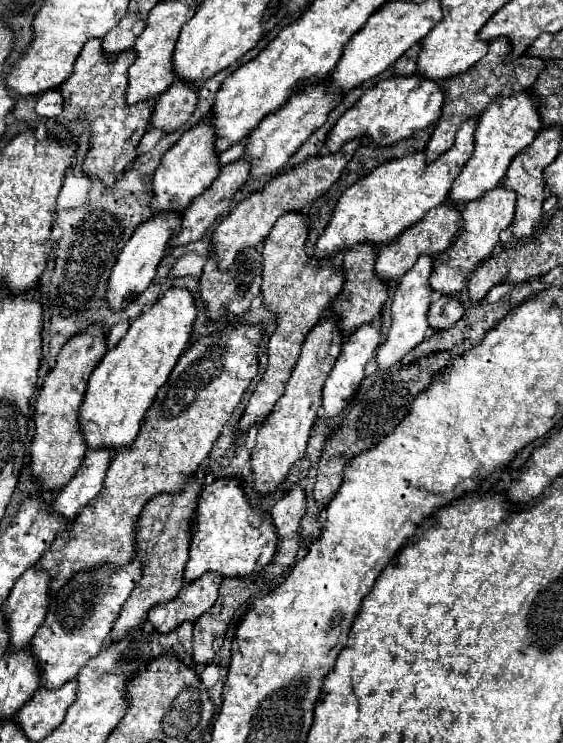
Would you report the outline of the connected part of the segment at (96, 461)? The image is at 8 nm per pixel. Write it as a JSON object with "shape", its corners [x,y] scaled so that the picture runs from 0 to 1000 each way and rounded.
{"shape":[[[190,603],[155,606],[137,638],[115,657],[101,662],[94,673],[94,686],[115,694],[119,700],[130,700],[133,692],[179,662],[194,624],[197,624],[197,606]]]}

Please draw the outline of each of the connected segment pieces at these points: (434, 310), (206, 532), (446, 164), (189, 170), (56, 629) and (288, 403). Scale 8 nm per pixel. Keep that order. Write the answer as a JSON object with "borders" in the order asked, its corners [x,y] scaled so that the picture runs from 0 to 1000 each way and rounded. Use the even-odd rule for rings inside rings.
{"borders":[[[[783,398],[762,415],[762,439],[773,444],[805,441],[826,425],[826,415],[812,398]]],[[[385,643],[375,651],[368,651],[361,657],[361,665],[353,668],[350,694],[343,705],[343,724],[336,738],[336,756],[329,762],[329,783],[343,783],[346,778],[361,775],[368,767],[389,770],[393,775],[403,778],[442,775],[449,770],[467,767],[467,762],[481,756],[488,740],[492,740],[492,716],[481,694],[442,676],[442,670],[428,657],[425,643]]],[[[847,159],[826,162],[815,175],[805,199],[787,205],[776,215],[758,218],[751,205],[737,205],[719,213],[691,215],[670,223],[659,234],[631,245],[609,258],[591,285],[591,293],[570,320],[563,323],[560,347],[584,347],[606,334],[623,334],[641,326],[659,326],[670,331],[702,323],[723,304],[744,299],[766,280],[787,275],[801,256],[805,242],[815,237],[819,226],[840,207],[844,199],[844,172]]],[[[361,159],[350,164],[343,172],[329,175],[329,180],[318,186],[318,191],[297,202],[290,210],[275,240],[272,240],[272,269],[268,280],[272,285],[290,285],[290,283],[329,283],[346,264],[361,261],[378,242],[389,237],[389,207],[382,202],[382,175],[375,170],[375,159]]],[[[233,751],[222,762],[208,764],[201,759],[179,759],[169,767],[147,767],[147,770],[133,770],[130,778],[101,794],[101,799],[91,805],[87,813],[87,824],[80,829],[80,837],[69,843],[69,848],[62,851],[62,859],[55,861],[55,878],[62,880],[62,886],[69,888],[69,902],[73,902],[73,913],[80,926],[105,926],[115,918],[137,913],[140,902],[165,886],[176,880],[187,859],[194,856],[204,834],[211,832],[215,816],[226,810],[236,789],[247,783],[250,778],[250,767],[254,767],[254,756],[243,751]]],[[[588,420],[577,423],[574,431],[545,450],[535,468],[535,482],[506,520],[506,530],[488,541],[467,573],[460,573],[456,598],[446,606],[446,630],[453,641],[453,659],[460,665],[485,665],[496,657],[496,651],[510,643],[517,627],[538,616],[545,592],[552,587],[552,576],[563,565],[563,549],[570,546],[574,517],[591,495],[591,487],[606,474],[606,463],[609,447],[599,431],[588,425]]]]}

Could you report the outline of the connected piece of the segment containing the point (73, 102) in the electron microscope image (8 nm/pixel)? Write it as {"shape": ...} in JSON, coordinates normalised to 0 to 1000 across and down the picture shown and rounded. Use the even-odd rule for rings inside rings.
{"shape":[[[162,51],[130,92],[130,100],[112,110],[108,124],[112,124],[112,153],[101,159],[108,170],[123,170],[130,162],[137,162],[144,153],[151,162],[162,167],[162,202],[147,218],[147,229],[158,237],[176,240],[190,250],[201,250],[204,242],[226,229],[233,218],[243,213],[243,197],[254,186],[254,180],[265,175],[265,162],[268,162],[268,145],[272,132],[243,137],[229,143],[222,137],[222,124],[229,113],[226,94],[240,83],[240,67],[222,67],[204,75],[187,75],[179,65],[176,51]]]}

